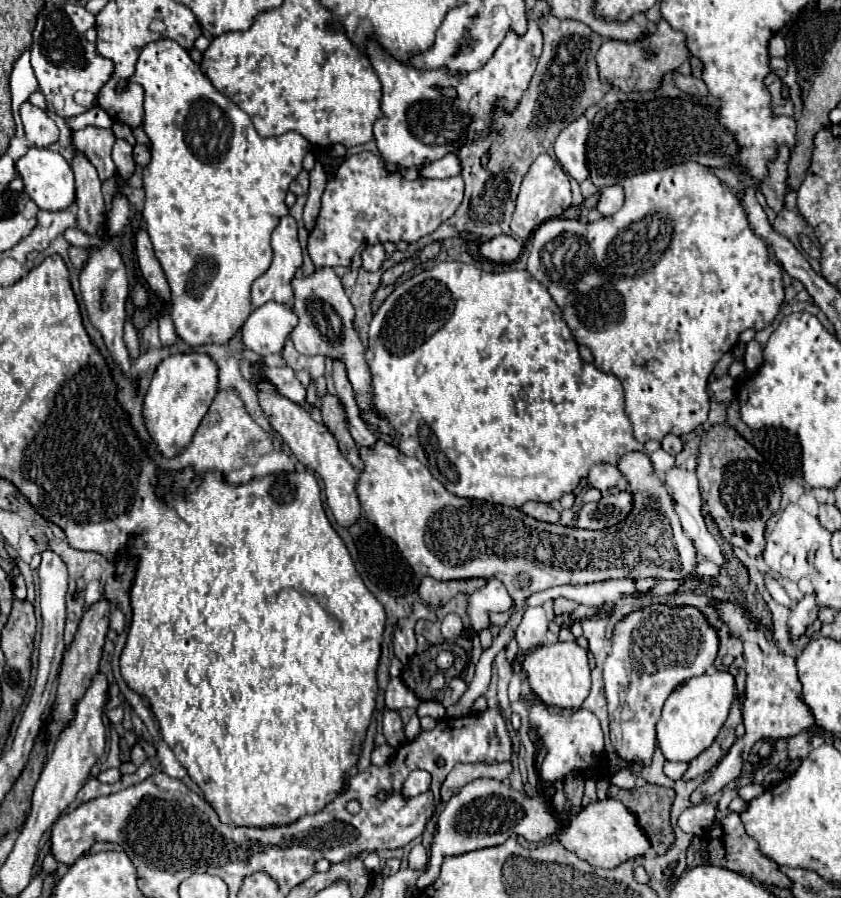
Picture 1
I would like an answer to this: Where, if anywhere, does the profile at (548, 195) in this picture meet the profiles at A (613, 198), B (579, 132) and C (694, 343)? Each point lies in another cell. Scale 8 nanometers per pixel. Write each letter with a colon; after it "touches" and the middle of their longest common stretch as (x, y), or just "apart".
A: apart
B: touches (560, 164)
C: touches (541, 224)

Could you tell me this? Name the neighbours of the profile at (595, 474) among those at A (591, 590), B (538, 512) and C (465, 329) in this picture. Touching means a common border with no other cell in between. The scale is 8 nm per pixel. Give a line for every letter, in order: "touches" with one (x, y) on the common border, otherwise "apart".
A: apart
B: apart
C: touches (598, 463)

